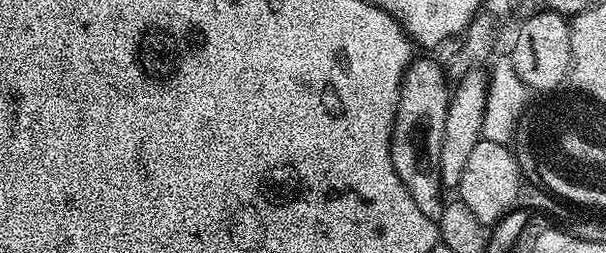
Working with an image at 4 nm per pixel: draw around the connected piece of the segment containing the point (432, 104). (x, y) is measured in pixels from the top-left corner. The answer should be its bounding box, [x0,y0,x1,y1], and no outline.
[390,57,448,219]

